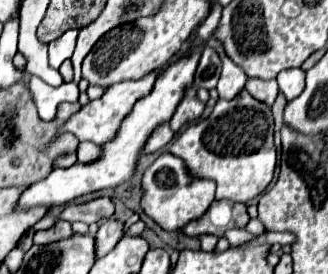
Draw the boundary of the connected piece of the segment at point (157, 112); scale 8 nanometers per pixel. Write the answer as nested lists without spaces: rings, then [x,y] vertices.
[[[192,40],[190,46],[188,46],[188,54],[184,56],[178,56],[176,62],[168,64],[166,68],[160,70],[158,78],[156,78],[156,84],[152,88],[152,92],[148,96],[142,96],[132,112],[122,120],[116,136],[108,142],[104,142],[100,146],[100,156],[94,160],[94,162],[88,162],[88,164],[72,164],[68,168],[54,168],[46,178],[30,184],[18,198],[16,202],[16,208],[26,212],[30,208],[36,208],[36,206],[44,206],[44,208],[54,208],[54,206],[60,206],[60,204],[68,204],[72,202],[74,198],[78,196],[84,196],[88,192],[96,192],[96,190],[104,190],[104,188],[114,188],[126,180],[130,180],[136,172],[136,164],[138,164],[138,158],[142,156],[142,150],[148,142],[148,138],[152,136],[152,132],[162,126],[164,122],[170,122],[174,110],[178,108],[180,100],[184,98],[186,90],[194,84],[194,72],[198,68],[198,62],[200,62],[200,56],[202,56],[202,50],[204,50],[204,42],[202,40]]]

